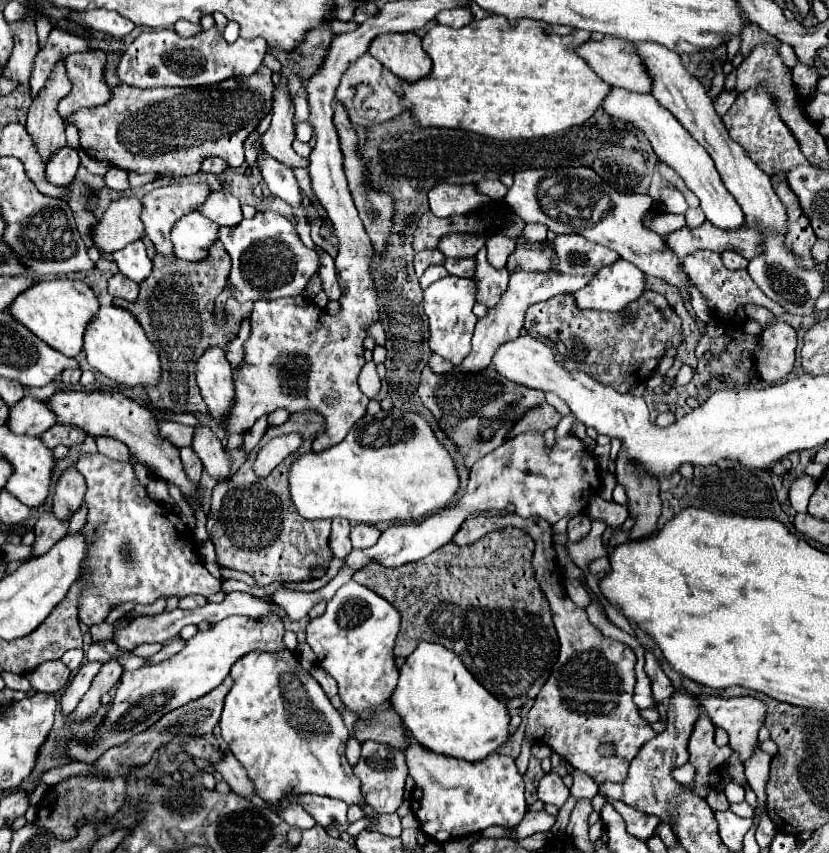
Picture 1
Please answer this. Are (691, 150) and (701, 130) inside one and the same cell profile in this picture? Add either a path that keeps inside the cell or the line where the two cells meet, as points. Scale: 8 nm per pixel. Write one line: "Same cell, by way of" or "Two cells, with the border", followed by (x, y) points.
Two cells, with the border (668, 109), (677, 118), (677, 121), (693, 136), (693, 139), (700, 143), (707, 150), (707, 153), (711, 155), (721, 177)

